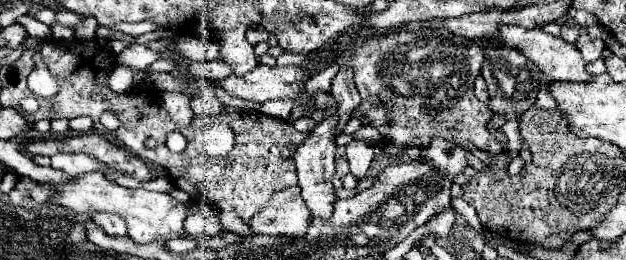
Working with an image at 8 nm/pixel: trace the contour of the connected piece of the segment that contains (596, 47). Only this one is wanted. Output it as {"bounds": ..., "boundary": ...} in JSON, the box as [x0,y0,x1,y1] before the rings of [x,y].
{"bounds":[574,32,606,62],"boundary":[[[582,32],[580,36],[578,36],[578,40],[574,42],[574,46],[580,50],[580,54],[582,54],[582,58],[586,60],[586,62],[594,62],[594,60],[598,60],[600,56],[602,56],[602,50],[606,48],[606,44],[602,42],[602,40],[592,40],[586,32]]]}

